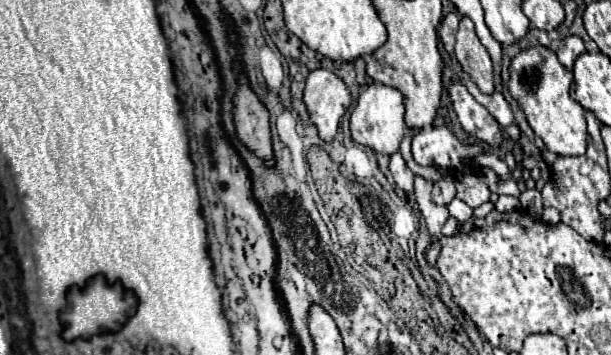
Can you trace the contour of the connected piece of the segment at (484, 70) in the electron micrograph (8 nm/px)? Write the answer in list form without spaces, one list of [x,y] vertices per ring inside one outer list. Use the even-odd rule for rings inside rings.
[[[463,16],[459,22],[457,32],[457,44],[455,44],[455,56],[463,70],[471,76],[471,80],[479,86],[483,94],[493,94],[493,62],[489,58],[487,48],[479,42],[475,34],[473,20]]]

